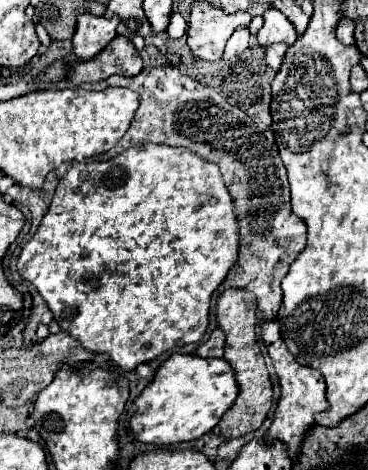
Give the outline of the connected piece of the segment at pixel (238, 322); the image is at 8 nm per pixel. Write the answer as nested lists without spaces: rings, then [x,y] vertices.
[[[229,288],[221,292],[221,296],[217,298],[217,314],[215,314],[217,326],[225,332],[223,358],[233,366],[235,380],[239,384],[237,400],[231,404],[231,408],[217,424],[219,434],[223,438],[237,438],[241,434],[247,434],[249,430],[259,428],[271,408],[271,382],[255,338],[255,312],[257,312],[257,300],[247,290]]]

